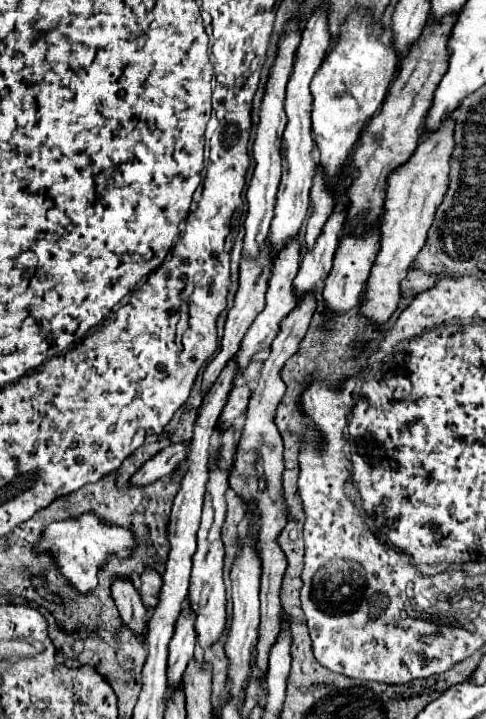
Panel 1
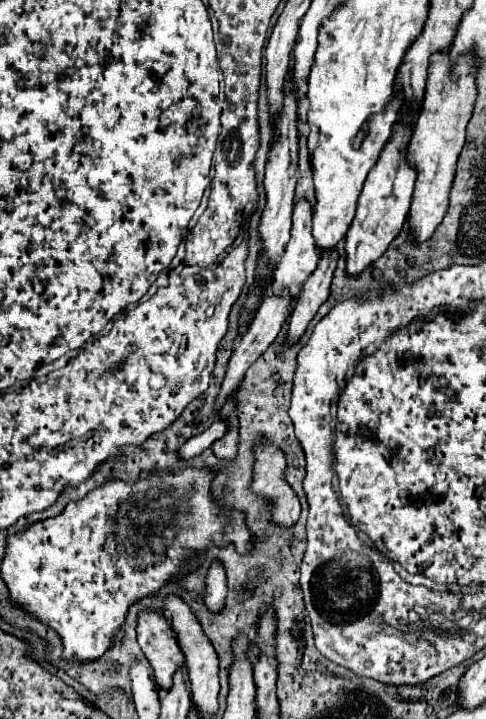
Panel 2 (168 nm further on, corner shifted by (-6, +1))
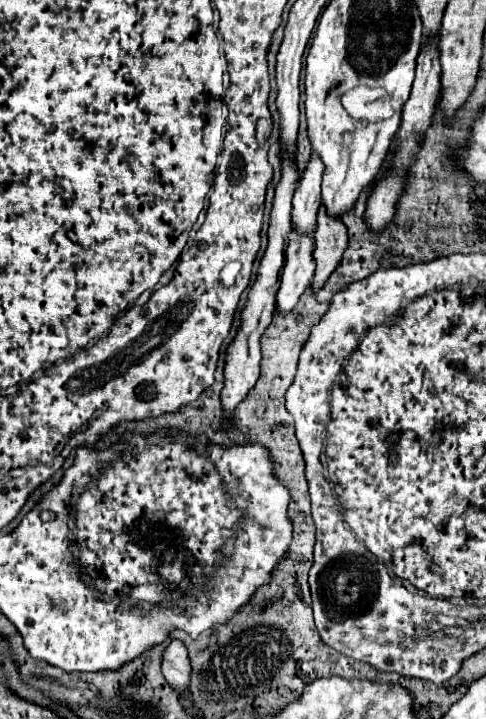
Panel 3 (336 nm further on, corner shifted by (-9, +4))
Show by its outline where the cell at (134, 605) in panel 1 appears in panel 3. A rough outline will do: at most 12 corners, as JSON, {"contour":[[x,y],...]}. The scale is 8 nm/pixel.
{"contour":[[172,640],[162,660],[166,680],[188,696],[190,662],[186,648]]}

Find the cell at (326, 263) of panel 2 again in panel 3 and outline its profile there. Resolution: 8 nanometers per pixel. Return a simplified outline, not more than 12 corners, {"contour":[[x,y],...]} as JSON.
{"contour":[[318,210],[314,232],[316,274],[320,290],[340,264],[348,246],[346,226]]}

